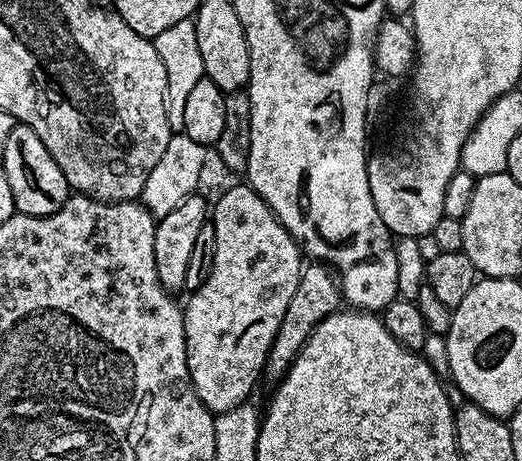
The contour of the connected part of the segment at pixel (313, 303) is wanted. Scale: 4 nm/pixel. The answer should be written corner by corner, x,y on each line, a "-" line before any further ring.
309,263
301,270
299,287
295,287
295,295
291,295
291,303
287,303
287,312
283,315
283,323
279,323
279,331
269,348
265,360
264,380
276,383
283,380
285,373
293,366
293,360
307,343
307,339
315,331
315,327
324,317
338,312
342,308
343,298
338,278
334,270
324,263

